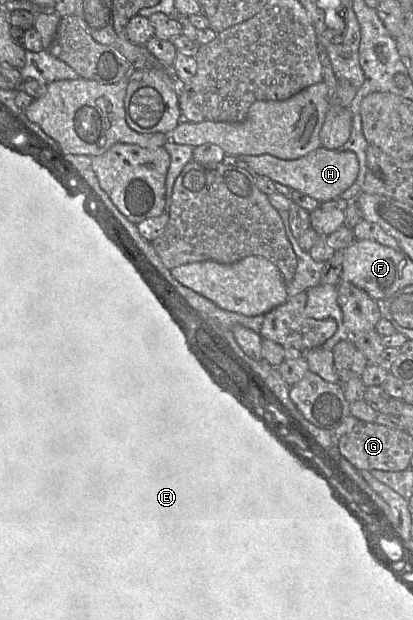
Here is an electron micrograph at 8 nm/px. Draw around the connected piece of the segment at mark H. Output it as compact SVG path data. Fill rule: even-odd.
M323 146L295 160L283 160L269 154L236 157L249 165L253 171L249 173L253 177L254 175L266 176L274 182L316 199L319 203L338 199L355 182L359 172L359 161L354 152L329 150Z

